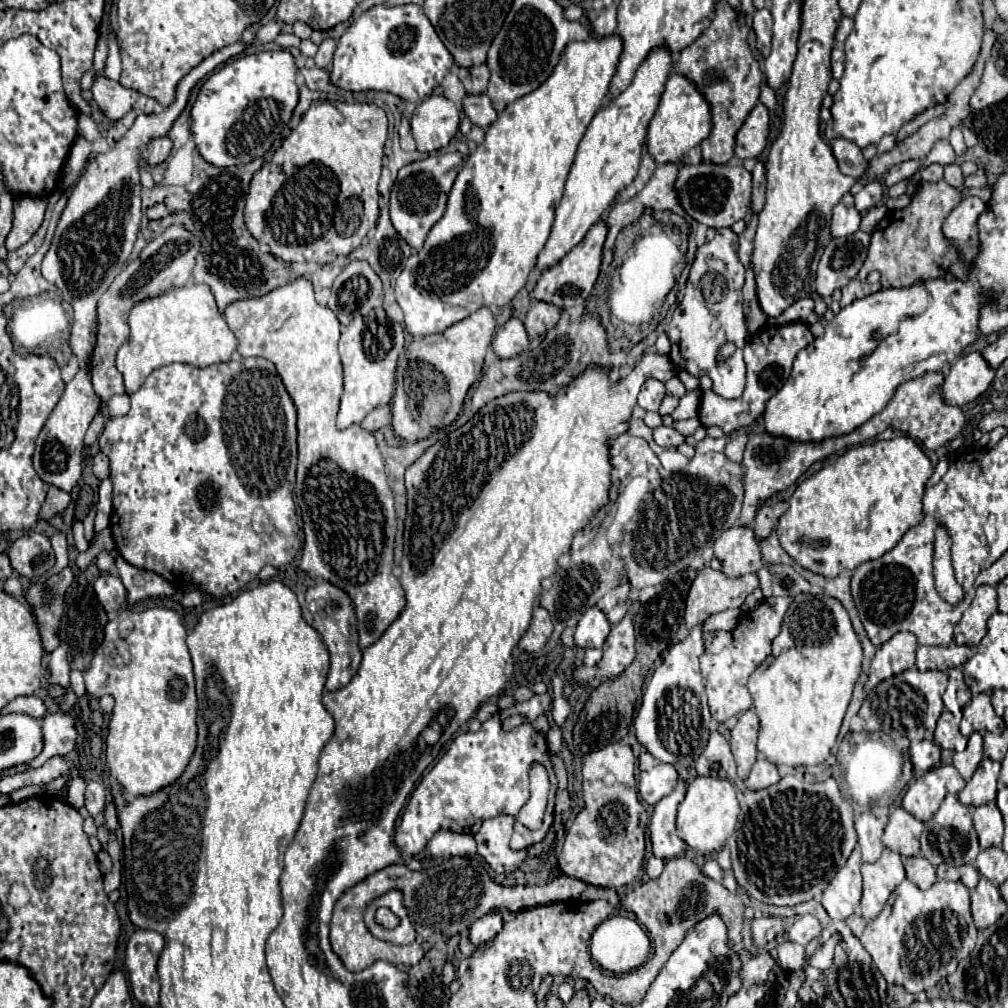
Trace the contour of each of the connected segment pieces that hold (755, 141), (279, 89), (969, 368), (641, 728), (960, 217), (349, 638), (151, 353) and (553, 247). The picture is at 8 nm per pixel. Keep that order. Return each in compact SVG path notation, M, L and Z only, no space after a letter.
M758 103L736 133L734 153L738 159L744 161L750 157L760 157L768 139L768 121L768 109L762 103Z
M288 51L242 55L214 71L198 89L190 131L198 153L214 167L232 167L262 157L288 123L296 103L298 67Z
M968 353L954 361L954 365L944 375L940 387L942 401L948 405L966 405L982 395L992 383L994 371L984 361L982 353Z
M696 627L684 641L668 649L668 653L662 657L662 663L654 669L652 679L644 691L642 707L634 721L636 737L662 763L692 767L696 757L708 743L710 711L706 705L706 693L698 665L702 653L702 631L700 627Z
M964 197L944 221L944 235L956 241L966 263L976 257L976 217L984 211L984 205L978 197Z
M316 581L306 591L306 603L302 607L302 617L308 625L312 625L320 637L324 639L328 653L330 653L330 671L326 679L326 689L336 691L350 683L350 679L356 675L356 669L362 661L362 651L358 649L358 631L356 631L356 613L352 609L352 603L348 601L348 595L342 589L336 589L328 581Z
M190 283L180 289L170 289L160 297L140 301L130 311L128 323L130 339L120 347L116 357L116 367L124 375L128 393L138 391L144 379L158 367L168 363L192 363L198 367L208 367L212 363L230 361L230 355L238 345L234 333L216 307L212 291L202 283Z
M664 45L654 47L638 67L632 83L616 99L610 99L608 105L602 107L590 121L588 131L584 133L578 145L576 159L566 181L564 197L556 207L556 221L552 225L550 239L538 257L540 269L548 269L548 265L560 261L560 257L564 257L568 249L576 247L584 239L584 233L588 233L588 229L612 205L614 197L618 195L618 189L630 185L638 175L648 123L658 107L670 71L672 71L670 49Z

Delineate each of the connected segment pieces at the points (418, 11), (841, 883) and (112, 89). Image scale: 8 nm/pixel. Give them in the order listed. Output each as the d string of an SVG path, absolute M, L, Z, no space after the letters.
M376 5L354 19L338 39L330 83L348 91L388 91L404 101L420 101L442 83L454 57L440 41L420 5Z
M860 847L852 851L846 865L834 875L822 895L822 907L832 921L848 919L862 897L862 877L860 877Z
M98 71L94 75L92 95L94 95L94 101L98 103L100 111L106 117L110 117L112 121L124 117L124 113L128 113L128 109L132 109L136 99L138 99L136 91L126 89L118 81L112 81L112 79L104 77L102 71Z

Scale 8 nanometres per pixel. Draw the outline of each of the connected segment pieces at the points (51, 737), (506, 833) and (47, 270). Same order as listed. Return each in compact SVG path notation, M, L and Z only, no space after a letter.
M64 711L48 715L44 717L42 723L42 735L44 735L44 749L38 757L34 757L28 763L30 767L40 767L54 755L68 755L70 751L74 751L78 739L76 721Z
M496 815L486 819L480 831L474 835L478 843L478 853L496 873L512 873L528 857L526 851L512 851L508 847L514 823L516 817L512 815Z
M244 41L218 49L214 55L206 57L200 65L196 65L176 87L176 99L170 107L166 107L158 115L144 115L140 113L128 131L128 137L120 141L120 145L107 146L104 137L94 142L94 151L98 157L86 165L84 175L78 179L76 187L68 197L68 205L60 217L56 227L50 251L42 261L42 275L46 281L54 283L62 291L62 299L72 305L74 309L74 323L70 331L70 349L78 357L80 369L86 369L90 363L90 355L96 341L96 303L100 295L110 287L114 277L124 269L132 245L138 235L140 227L140 177L138 177L138 163L140 163L140 149L148 145L148 139L162 137L170 131L174 119L186 107L192 87L214 71L218 65L226 63L234 55L242 53Z

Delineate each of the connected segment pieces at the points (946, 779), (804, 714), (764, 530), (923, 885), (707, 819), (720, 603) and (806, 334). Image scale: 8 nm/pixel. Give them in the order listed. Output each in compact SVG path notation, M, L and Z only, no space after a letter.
M940 765L930 769L924 777L916 779L908 787L902 799L902 807L918 821L928 821L928 817L936 813L936 809L940 807L940 801L948 793L958 793L962 789L964 789L964 779L956 771L956 767Z
M800 593L794 597L794 601L790 603L788 611L786 611L786 617L784 617L784 623L782 623L782 629L780 629L780 635L772 641L772 655L768 661L764 661L752 675L750 675L750 681L748 681L748 689L750 689L750 695L754 699L754 711L756 715L760 717L760 731L758 731L758 751L768 759L772 761L774 765L818 765L822 761L826 761L830 757L830 749L834 747L836 743L836 737L838 737L838 731L840 731L840 725L842 725L842 719L844 719L844 713L846 713L846 707L850 703L850 697L852 697L852 689L854 689L854 683L858 681L860 677L860 671L862 671L862 645L858 641L858 635L854 633L852 629L852 623L850 623L850 617L846 613L846 609L842 607L842 603L834 597L822 597L822 595L812 595L812 593Z
M782 503L778 509L772 509L772 507L760 507L758 513L756 513L756 521L754 521L754 535L758 539L766 539L770 533L772 533L772 527L774 523L778 521L780 513L784 513L788 509L786 503Z
M914 855L914 857L906 857L904 859L904 869L906 869L906 877L918 885L920 889L928 889L934 881L936 881L936 869L930 861L926 861L922 855Z
M694 775L688 783L686 797L678 805L678 833L680 837L688 843L688 847L694 851L696 857L708 857L716 853L726 839L732 835L732 829L736 827L738 821L738 799L734 785L726 779L718 777L704 777L704 775Z
M710 567L702 569L694 579L686 599L686 627L692 629L700 625L712 613L740 607L756 587L760 587L756 574L734 579L724 571L714 571Z
M792 323L792 325L766 325L744 347L744 361L748 367L746 373L746 389L738 399L724 399L714 391L702 393L700 403L700 421L704 427L718 425L728 435L738 427L746 427L754 423L766 409L768 399L786 383L792 371L792 361L800 349L804 349L810 341L814 341L808 325Z

